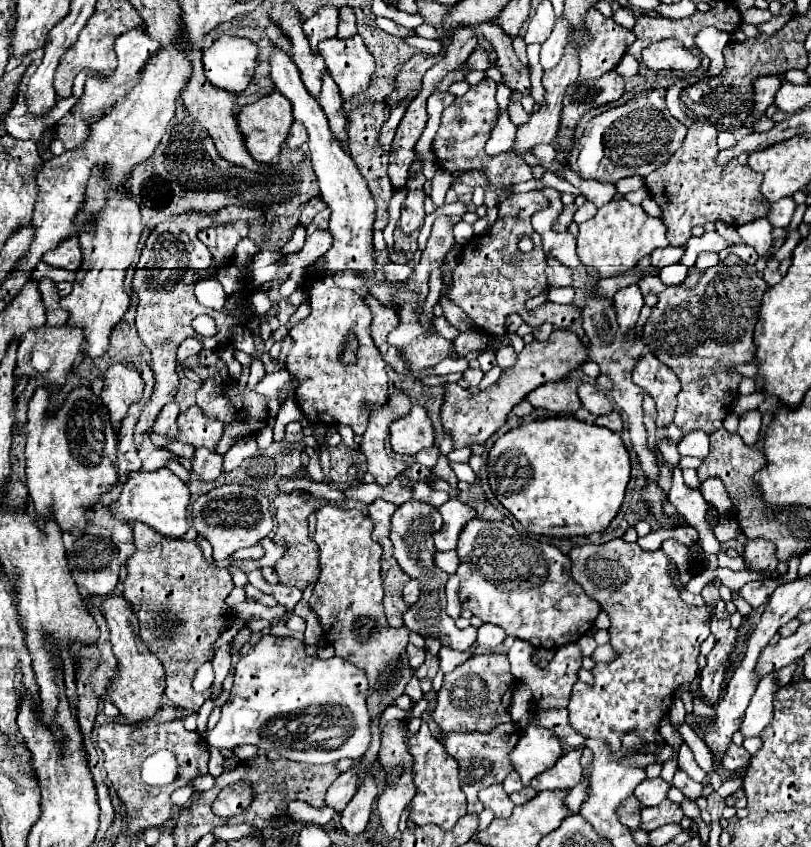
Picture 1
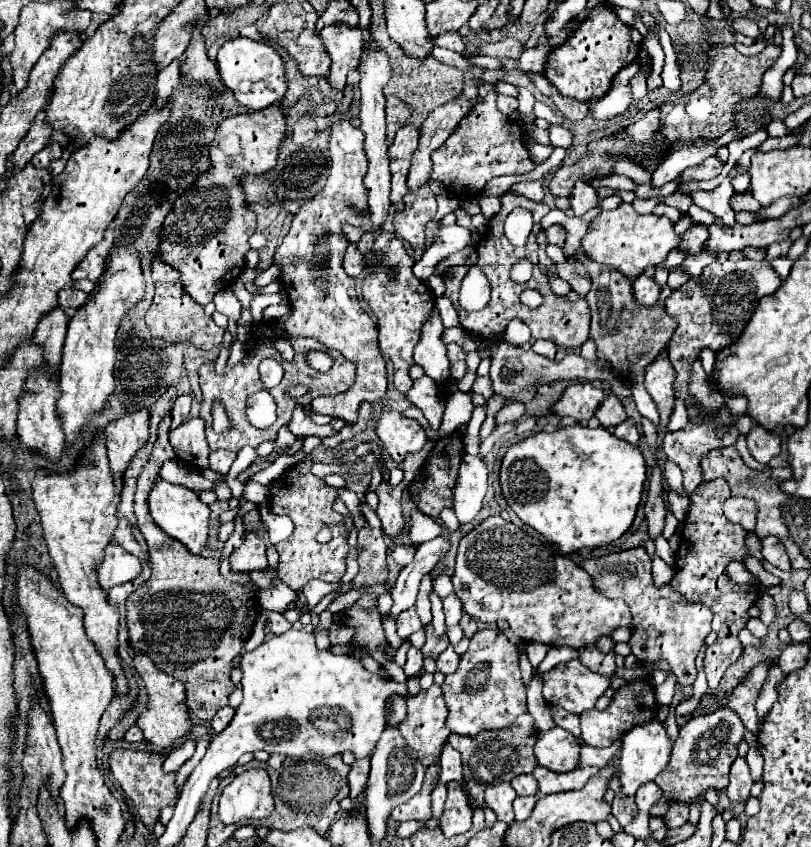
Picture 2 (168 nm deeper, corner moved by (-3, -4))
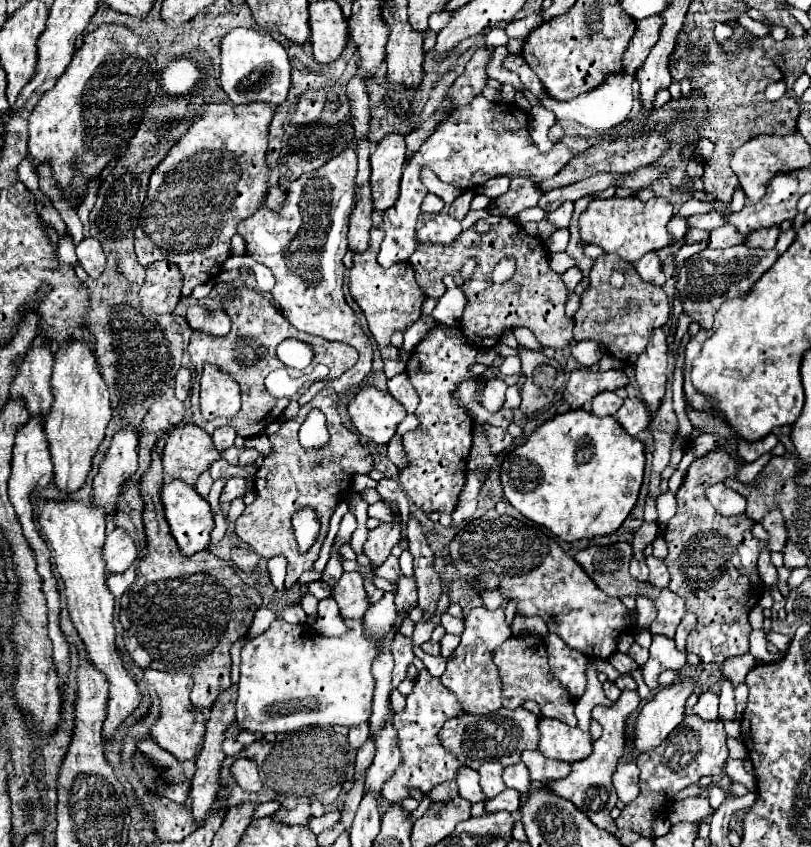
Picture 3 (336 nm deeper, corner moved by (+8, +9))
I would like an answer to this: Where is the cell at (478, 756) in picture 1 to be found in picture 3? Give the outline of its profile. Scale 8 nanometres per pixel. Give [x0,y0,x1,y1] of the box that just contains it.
[439,709,537,769]

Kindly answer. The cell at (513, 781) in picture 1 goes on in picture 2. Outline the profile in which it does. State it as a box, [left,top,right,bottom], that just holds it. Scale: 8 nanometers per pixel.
[510,774,538,796]

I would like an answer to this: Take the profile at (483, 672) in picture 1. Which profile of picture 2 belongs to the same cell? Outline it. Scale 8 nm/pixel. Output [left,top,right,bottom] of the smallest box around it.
[442,630,526,736]

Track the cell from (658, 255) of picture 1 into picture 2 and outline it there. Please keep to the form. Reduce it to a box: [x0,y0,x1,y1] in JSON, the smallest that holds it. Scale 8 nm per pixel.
[682,224,708,256]

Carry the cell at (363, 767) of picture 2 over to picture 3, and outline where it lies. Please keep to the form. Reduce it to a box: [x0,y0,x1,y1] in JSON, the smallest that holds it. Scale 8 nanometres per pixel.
[347,721,369,747]

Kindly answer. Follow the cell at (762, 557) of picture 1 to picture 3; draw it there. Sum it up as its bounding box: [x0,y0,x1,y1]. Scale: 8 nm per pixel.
[761,509,789,551]

